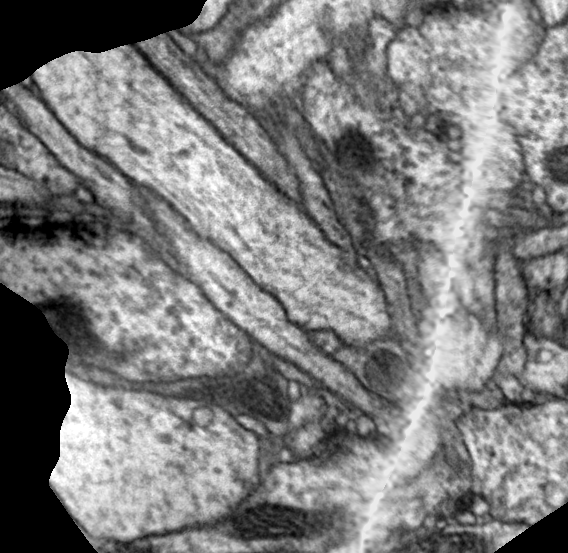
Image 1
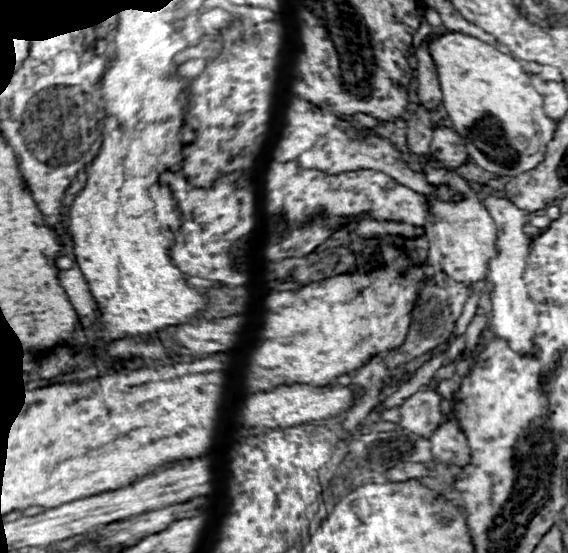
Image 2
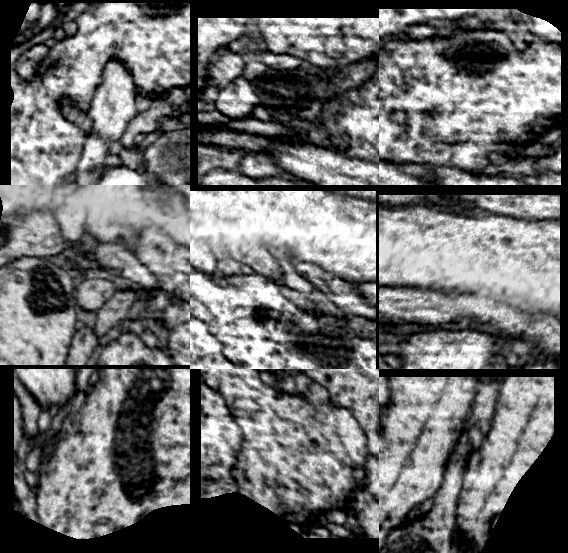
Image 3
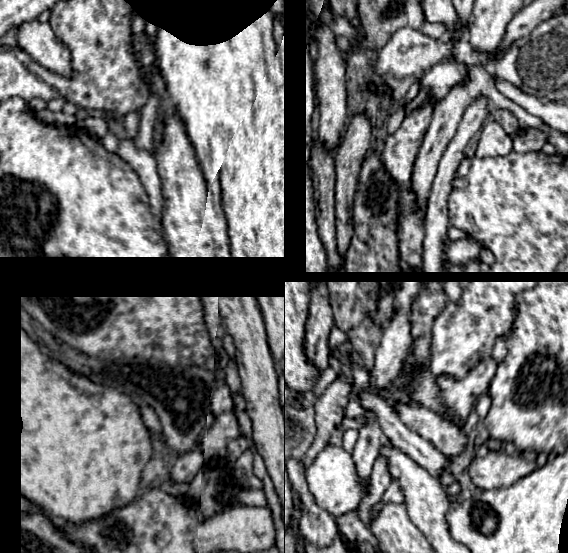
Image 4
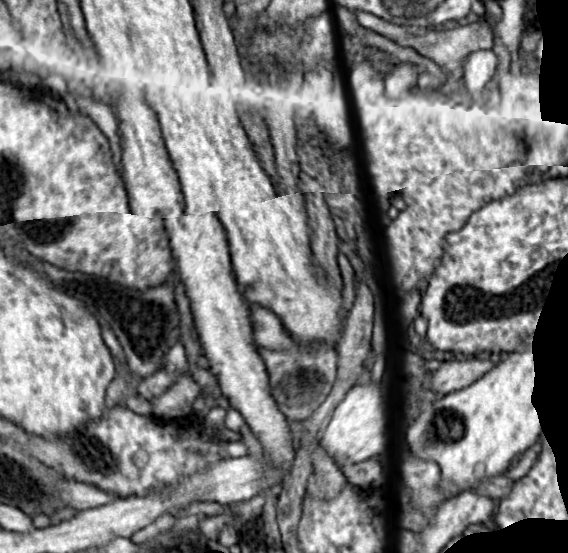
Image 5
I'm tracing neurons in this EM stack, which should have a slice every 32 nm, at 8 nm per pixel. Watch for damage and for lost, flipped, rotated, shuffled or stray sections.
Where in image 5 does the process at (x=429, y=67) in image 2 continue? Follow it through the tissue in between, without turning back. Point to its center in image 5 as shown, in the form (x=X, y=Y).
(x=451, y=376)

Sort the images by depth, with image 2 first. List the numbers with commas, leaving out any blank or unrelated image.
2, 3, 1, 5, 4

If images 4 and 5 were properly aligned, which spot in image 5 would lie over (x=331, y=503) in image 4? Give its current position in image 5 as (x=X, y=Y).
(x=343, y=456)

